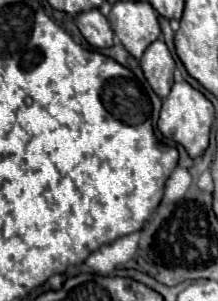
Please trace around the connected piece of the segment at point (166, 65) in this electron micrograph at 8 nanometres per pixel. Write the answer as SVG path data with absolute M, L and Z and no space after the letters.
M157 40L149 46L149 50L145 50L143 58L141 58L141 68L143 74L149 82L149 86L153 88L153 92L163 100L167 98L171 86L173 86L173 68L175 62L171 58L169 48L165 46L163 40Z

